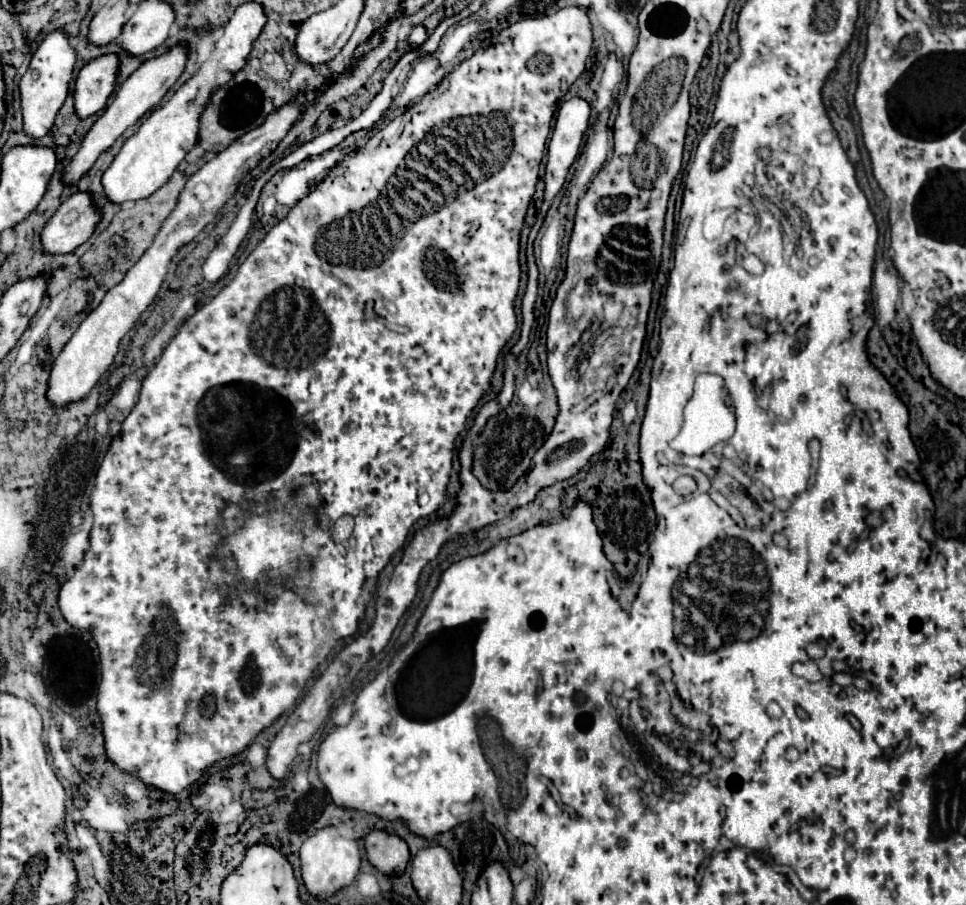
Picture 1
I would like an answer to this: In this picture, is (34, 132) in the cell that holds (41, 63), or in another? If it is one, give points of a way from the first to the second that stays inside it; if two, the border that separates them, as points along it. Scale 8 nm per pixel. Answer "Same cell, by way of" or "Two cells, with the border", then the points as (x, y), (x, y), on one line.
Same cell, by way of (48, 89), (34, 112)

